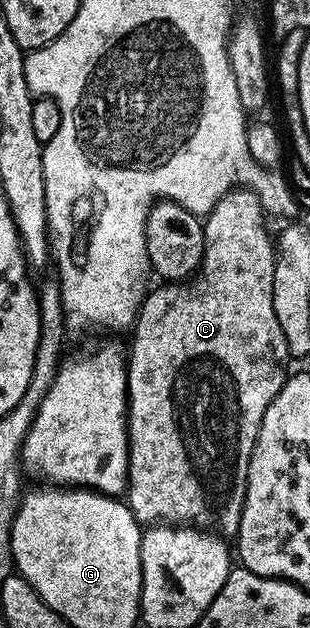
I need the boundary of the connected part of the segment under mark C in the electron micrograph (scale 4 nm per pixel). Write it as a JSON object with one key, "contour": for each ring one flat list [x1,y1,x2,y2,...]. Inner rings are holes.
{"contour":[[246,188,228,190,221,200,217,200,217,204,203,222,203,264,197,271,198,277,186,284,159,284,163,286,157,287,155,291,152,289,139,303,139,312,135,315,135,324,130,331,131,351,128,349,125,354,129,446,125,501,141,524,186,524,200,530,212,531,227,540,234,539,239,533,247,491,249,460,259,435,261,420,265,416,265,408,269,408,273,396,281,392,283,381,289,377,285,332,281,330,274,312,273,272,277,250,273,245,272,235,271,238,267,235,267,226,263,223,263,218,265,219,265,211,256,194]]}

